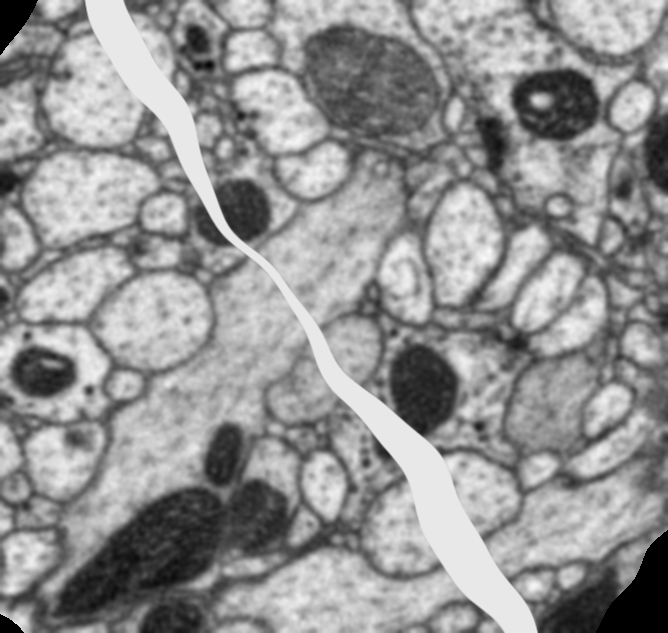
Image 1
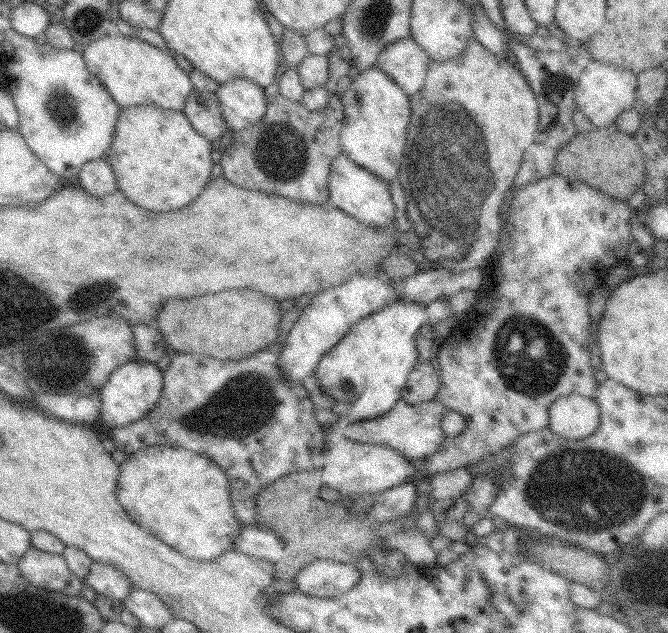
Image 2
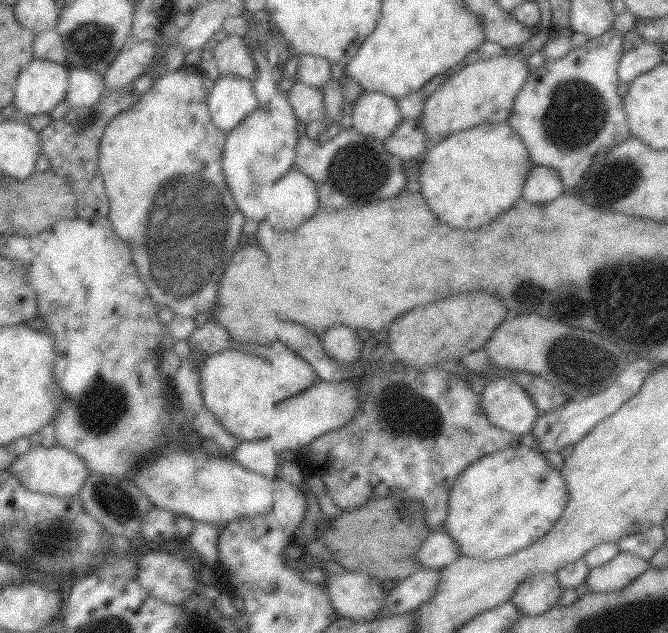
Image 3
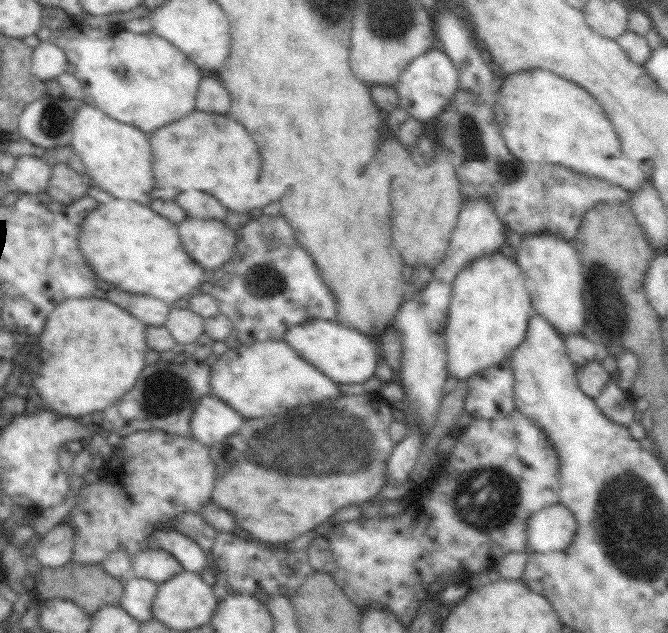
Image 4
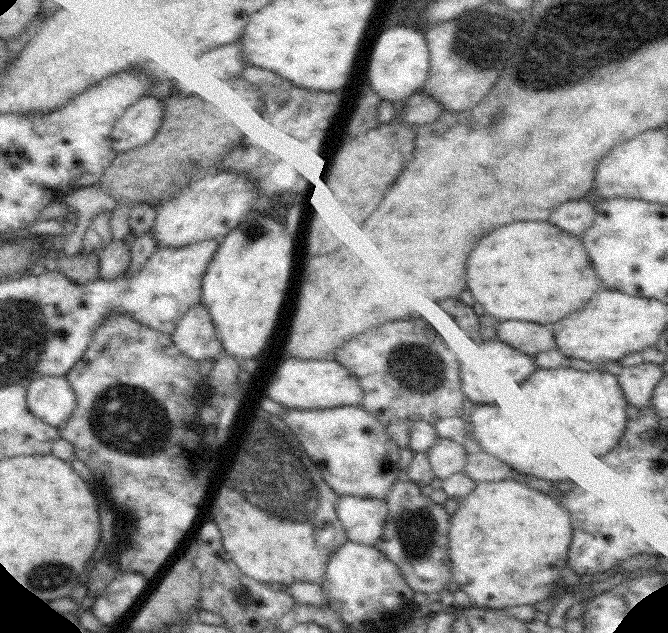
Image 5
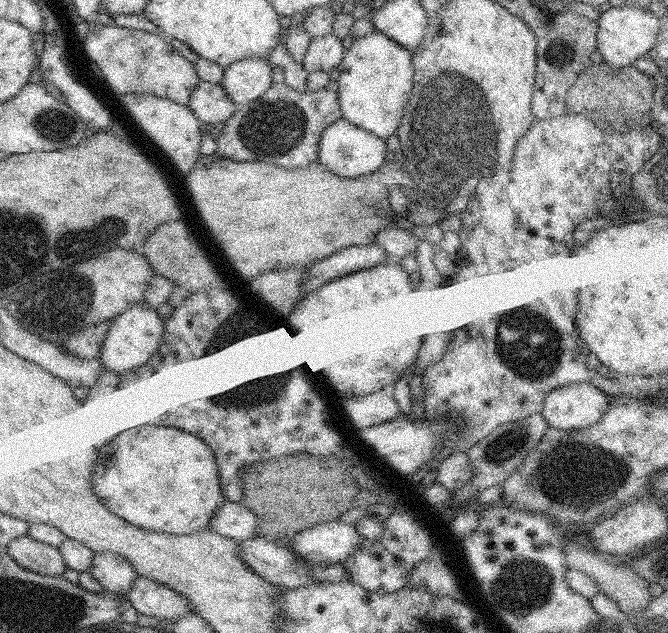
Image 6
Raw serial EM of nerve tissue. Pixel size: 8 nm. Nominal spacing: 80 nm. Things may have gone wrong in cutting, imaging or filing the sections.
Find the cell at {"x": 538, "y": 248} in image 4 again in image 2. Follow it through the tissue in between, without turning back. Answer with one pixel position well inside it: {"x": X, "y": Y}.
{"x": 355, "y": 469}

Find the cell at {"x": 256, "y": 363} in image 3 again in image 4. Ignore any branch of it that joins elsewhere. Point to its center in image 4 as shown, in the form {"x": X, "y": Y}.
{"x": 490, "y": 307}

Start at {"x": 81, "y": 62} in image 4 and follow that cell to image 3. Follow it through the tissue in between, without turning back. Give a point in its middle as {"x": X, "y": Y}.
{"x": 567, "y": 109}

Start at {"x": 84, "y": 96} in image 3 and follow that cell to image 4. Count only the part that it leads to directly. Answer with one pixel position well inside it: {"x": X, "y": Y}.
{"x": 151, "y": 563}

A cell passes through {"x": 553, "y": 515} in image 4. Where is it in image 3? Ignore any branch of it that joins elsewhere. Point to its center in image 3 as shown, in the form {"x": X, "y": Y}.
{"x": 59, "y": 472}

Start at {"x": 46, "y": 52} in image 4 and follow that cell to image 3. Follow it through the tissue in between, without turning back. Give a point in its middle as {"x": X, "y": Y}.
{"x": 590, "y": 14}

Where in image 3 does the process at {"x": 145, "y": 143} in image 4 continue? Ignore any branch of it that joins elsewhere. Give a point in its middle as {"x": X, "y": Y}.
{"x": 483, "y": 92}

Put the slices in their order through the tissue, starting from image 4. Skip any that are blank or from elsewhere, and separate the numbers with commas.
4, 5, 2, 1, 6, 3

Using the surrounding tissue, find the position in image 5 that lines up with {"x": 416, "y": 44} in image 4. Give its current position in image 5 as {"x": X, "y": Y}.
{"x": 442, "y": 37}

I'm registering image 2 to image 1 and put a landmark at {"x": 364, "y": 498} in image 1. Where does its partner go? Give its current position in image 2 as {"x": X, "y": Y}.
{"x": 152, "y": 434}

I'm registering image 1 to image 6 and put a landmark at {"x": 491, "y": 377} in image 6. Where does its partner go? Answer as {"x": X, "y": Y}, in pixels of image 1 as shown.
{"x": 562, "y": 152}

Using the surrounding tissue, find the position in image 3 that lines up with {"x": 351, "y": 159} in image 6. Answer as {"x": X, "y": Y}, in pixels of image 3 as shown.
{"x": 285, "y": 216}

